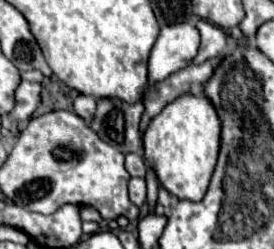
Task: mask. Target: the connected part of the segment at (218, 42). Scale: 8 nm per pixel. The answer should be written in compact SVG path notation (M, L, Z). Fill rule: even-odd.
M199 19L197 21L197 29L201 33L201 45L199 45L199 53L197 53L197 59L193 59L193 63L205 63L213 57L217 57L225 45L227 45L227 33L211 23L211 21L205 21L205 19Z

